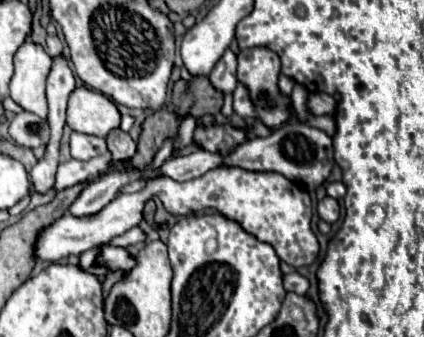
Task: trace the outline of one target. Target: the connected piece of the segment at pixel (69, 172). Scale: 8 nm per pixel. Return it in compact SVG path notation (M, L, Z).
M102 154L102 156L86 160L86 162L68 160L68 162L58 166L56 182L54 182L52 190L60 192L60 190L64 190L68 186L74 186L78 182L86 182L90 178L102 176L102 174L110 172L110 168L112 168L112 156L110 154Z

